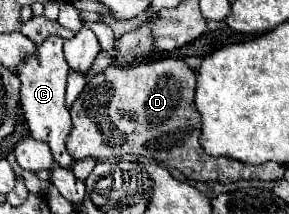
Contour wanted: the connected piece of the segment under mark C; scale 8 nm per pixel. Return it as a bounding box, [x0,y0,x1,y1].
[18,37,74,169]

